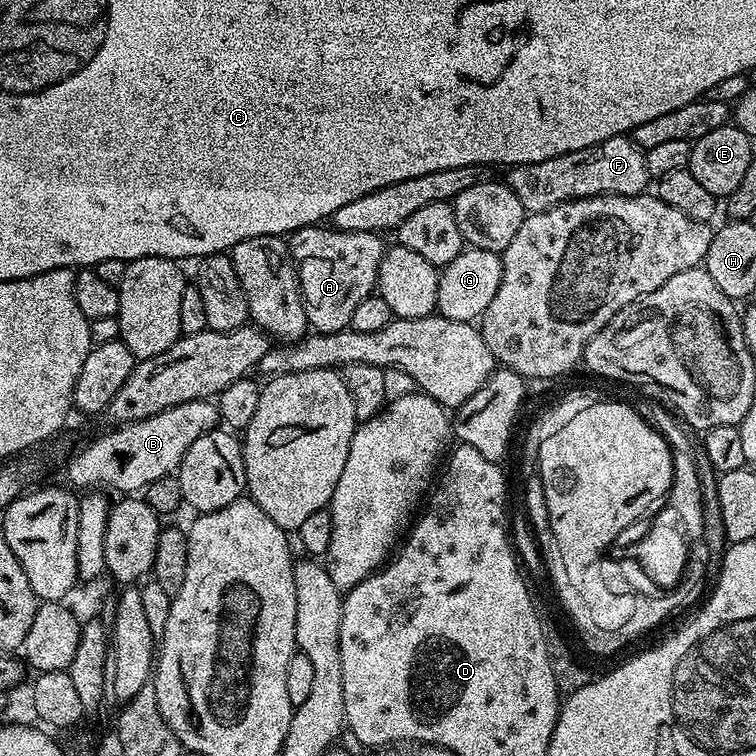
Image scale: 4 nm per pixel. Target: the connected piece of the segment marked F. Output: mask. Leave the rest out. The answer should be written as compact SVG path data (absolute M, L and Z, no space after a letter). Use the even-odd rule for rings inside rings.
M627 135L615 136L586 150L567 152L558 158L546 158L546 162L509 167L506 183L510 190L514 190L514 194L518 194L518 202L522 202L525 213L528 214L550 210L567 200L585 200L591 196L639 196L647 189L644 187L650 184L644 153L645 149L637 146Z

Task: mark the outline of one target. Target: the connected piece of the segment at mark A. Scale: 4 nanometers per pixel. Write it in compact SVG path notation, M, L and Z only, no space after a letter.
M309 226L291 233L288 251L300 279L306 318L315 331L345 331L358 302L376 292L378 266L386 251L380 239L375 232L338 232L331 226Z

